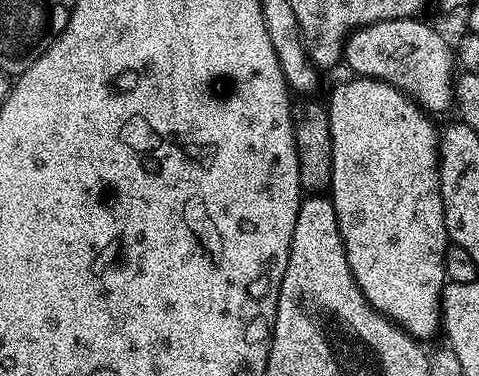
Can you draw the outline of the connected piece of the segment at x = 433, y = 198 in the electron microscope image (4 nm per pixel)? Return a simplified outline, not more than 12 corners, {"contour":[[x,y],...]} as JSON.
{"contour":[[378,78],[329,98],[330,197],[366,300],[442,326],[440,139]]}

